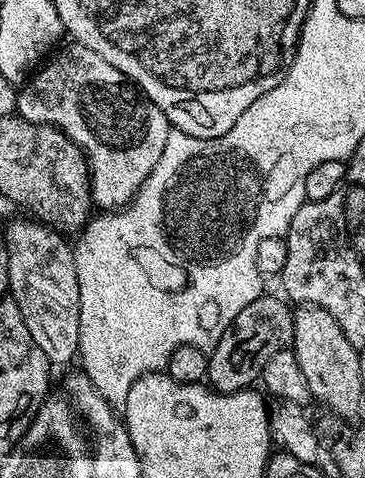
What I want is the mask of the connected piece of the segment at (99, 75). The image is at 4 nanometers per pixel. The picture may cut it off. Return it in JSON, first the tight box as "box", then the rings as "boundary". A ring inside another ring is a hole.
{"box":[16,44,170,212],"boundary":[[[72,44],[53,62],[45,61],[19,87],[16,96],[16,114],[39,126],[51,126],[65,134],[88,157],[88,173],[93,203],[101,211],[115,212],[135,198],[140,186],[154,172],[154,164],[166,148],[166,136],[170,129],[168,117],[149,98],[140,93],[135,82],[130,81],[114,64],[102,60],[98,52],[79,44]]]}

